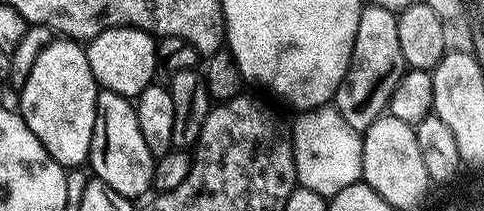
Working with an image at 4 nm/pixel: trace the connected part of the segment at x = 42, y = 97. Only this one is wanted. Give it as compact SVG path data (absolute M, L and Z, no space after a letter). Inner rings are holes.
M52 39L39 50L37 59L29 71L29 79L25 79L25 87L18 94L17 112L29 127L29 131L33 131L37 139L41 139L45 151L49 151L49 155L58 165L79 167L91 155L91 140L95 126L95 101L100 92L100 86L89 67L86 48L78 41Z

